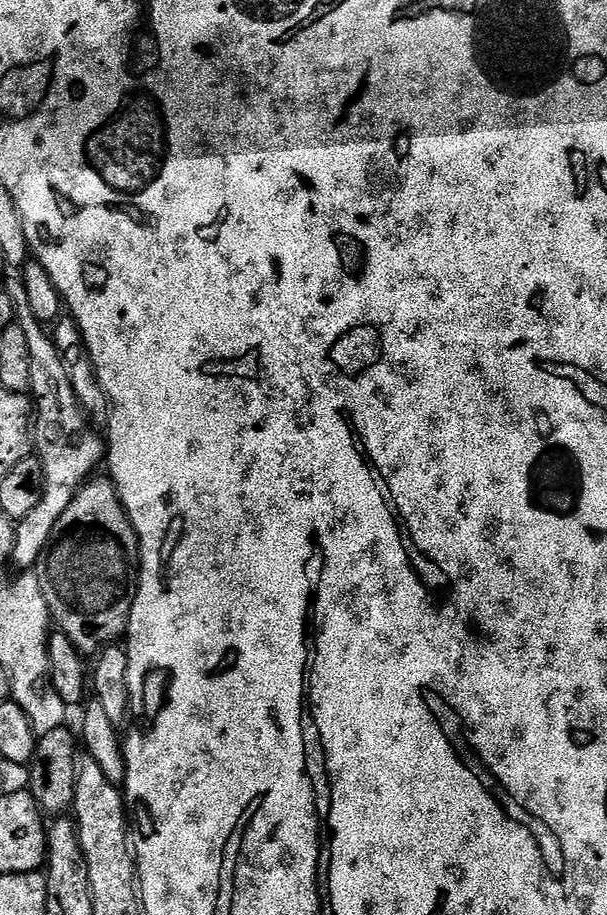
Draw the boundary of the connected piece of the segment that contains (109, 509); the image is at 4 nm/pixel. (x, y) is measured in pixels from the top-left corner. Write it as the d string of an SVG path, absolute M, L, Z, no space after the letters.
M100 475L80 487L74 502L66 506L66 514L58 518L52 531L52 541L45 548L38 565L42 594L48 603L48 615L55 627L66 633L82 654L99 653L127 633L136 586L140 582L140 543L136 531L111 479L107 475Z

